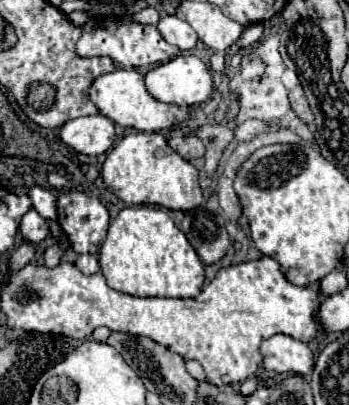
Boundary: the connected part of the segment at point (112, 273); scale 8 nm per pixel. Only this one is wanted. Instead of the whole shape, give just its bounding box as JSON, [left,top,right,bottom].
[99,208,205,298]

